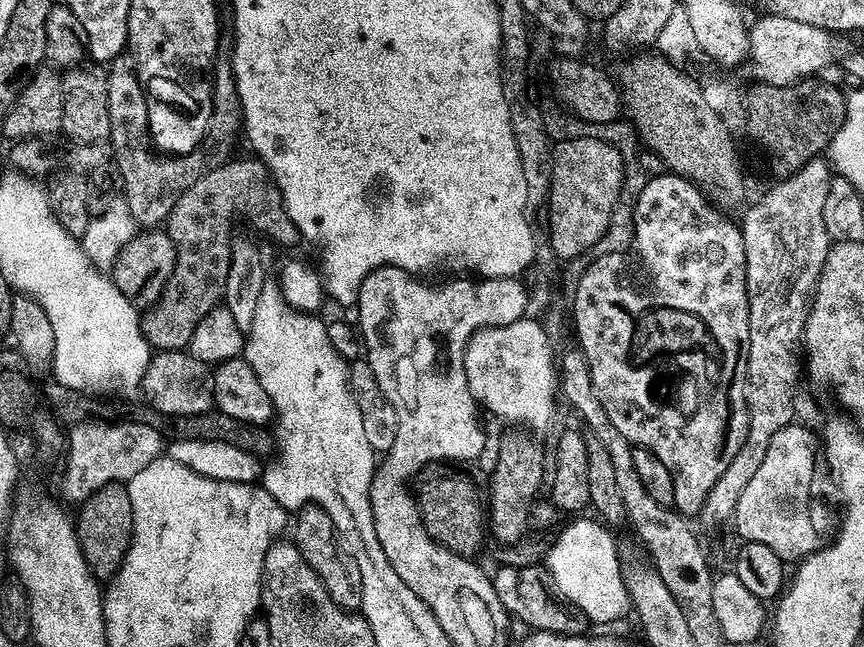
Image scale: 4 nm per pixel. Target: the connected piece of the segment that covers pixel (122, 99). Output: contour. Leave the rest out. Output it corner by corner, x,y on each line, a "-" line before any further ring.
121,54
113,58
107,65
108,72
104,76
106,82
106,106
110,110
110,134
107,143
112,144
112,156
116,159
114,163
115,171
118,173
119,183
122,185
122,199
128,203
128,209
132,217
136,219
137,225
144,230
152,230
163,225
168,216
174,210
178,198
202,174
222,166
233,155
232,147
236,144
236,139
241,139
244,126
244,107
238,94
236,85
236,75
232,72
232,61
227,55
220,54
214,60
214,79
211,81
212,92
212,113
209,115
208,128
205,130
203,138
192,152
184,155
177,155
175,158
160,158
155,160
148,153
150,151
150,137
147,120
147,98
140,85
139,74
136,72
136,63
133,57
128,54

